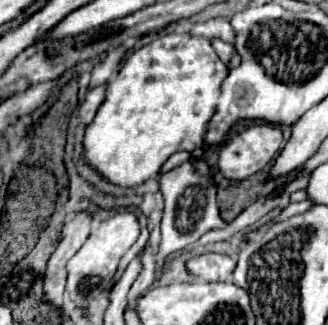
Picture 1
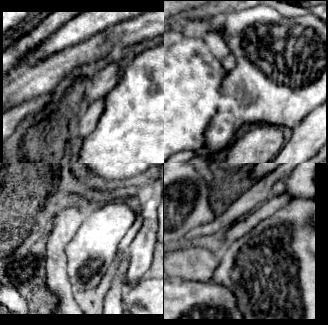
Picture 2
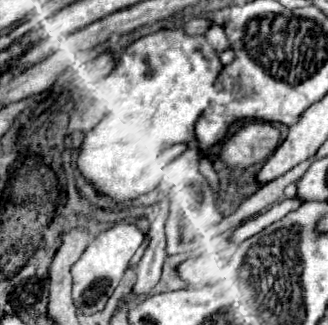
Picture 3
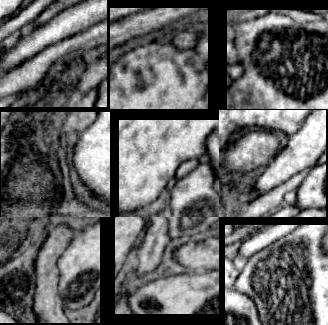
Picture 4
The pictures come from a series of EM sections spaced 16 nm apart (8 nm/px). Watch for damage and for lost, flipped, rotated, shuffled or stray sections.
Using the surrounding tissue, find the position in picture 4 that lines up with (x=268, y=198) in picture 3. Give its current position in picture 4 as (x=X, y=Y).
(x=268, y=204)

